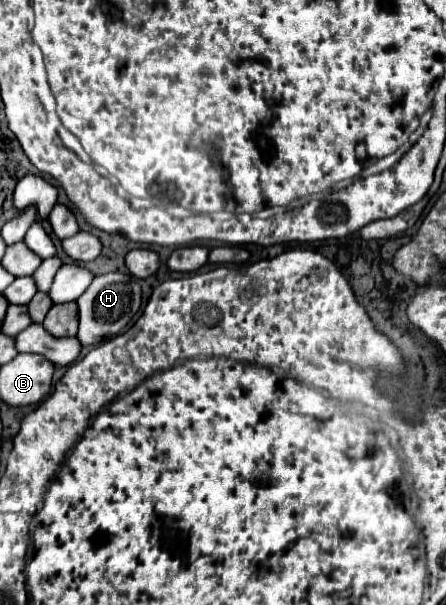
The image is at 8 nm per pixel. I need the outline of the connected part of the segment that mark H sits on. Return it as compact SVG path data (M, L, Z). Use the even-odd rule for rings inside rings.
M110 272L96 276L94 282L88 286L88 290L76 302L80 310L78 340L84 346L94 346L104 342L106 338L120 334L136 318L142 302L142 288L134 276L122 272Z

